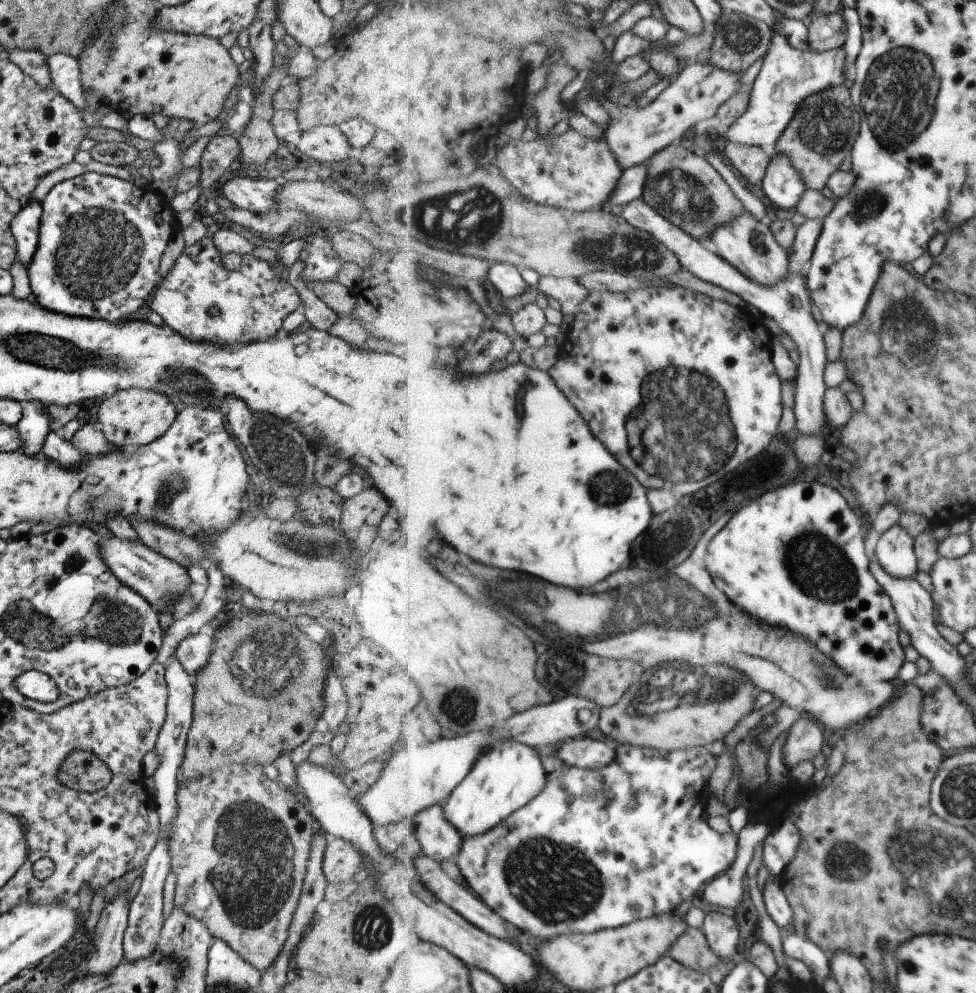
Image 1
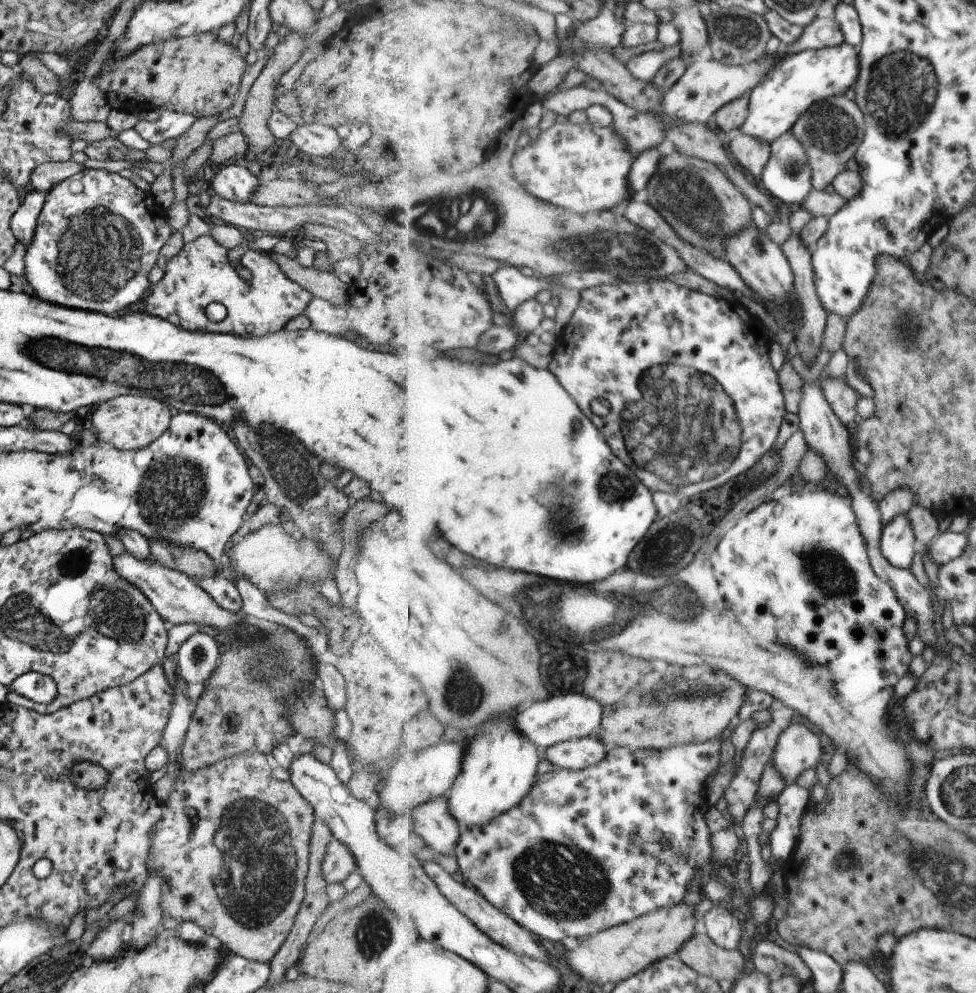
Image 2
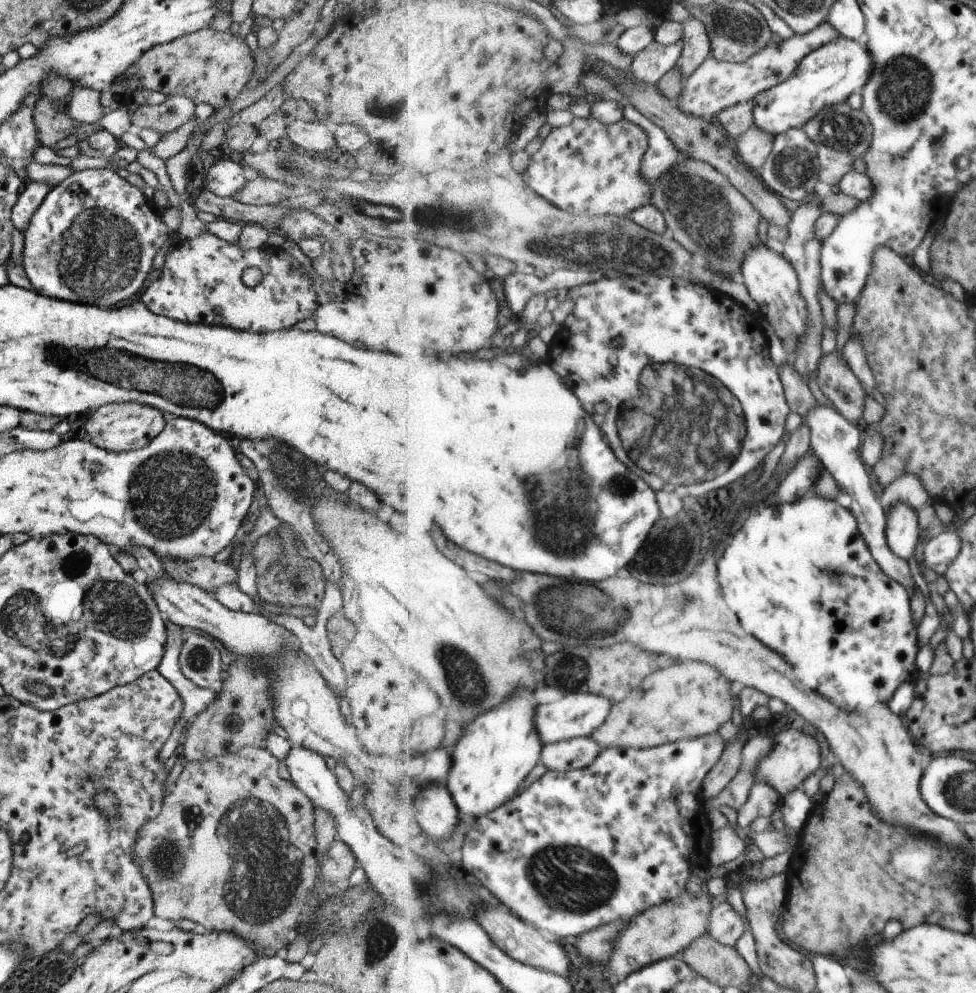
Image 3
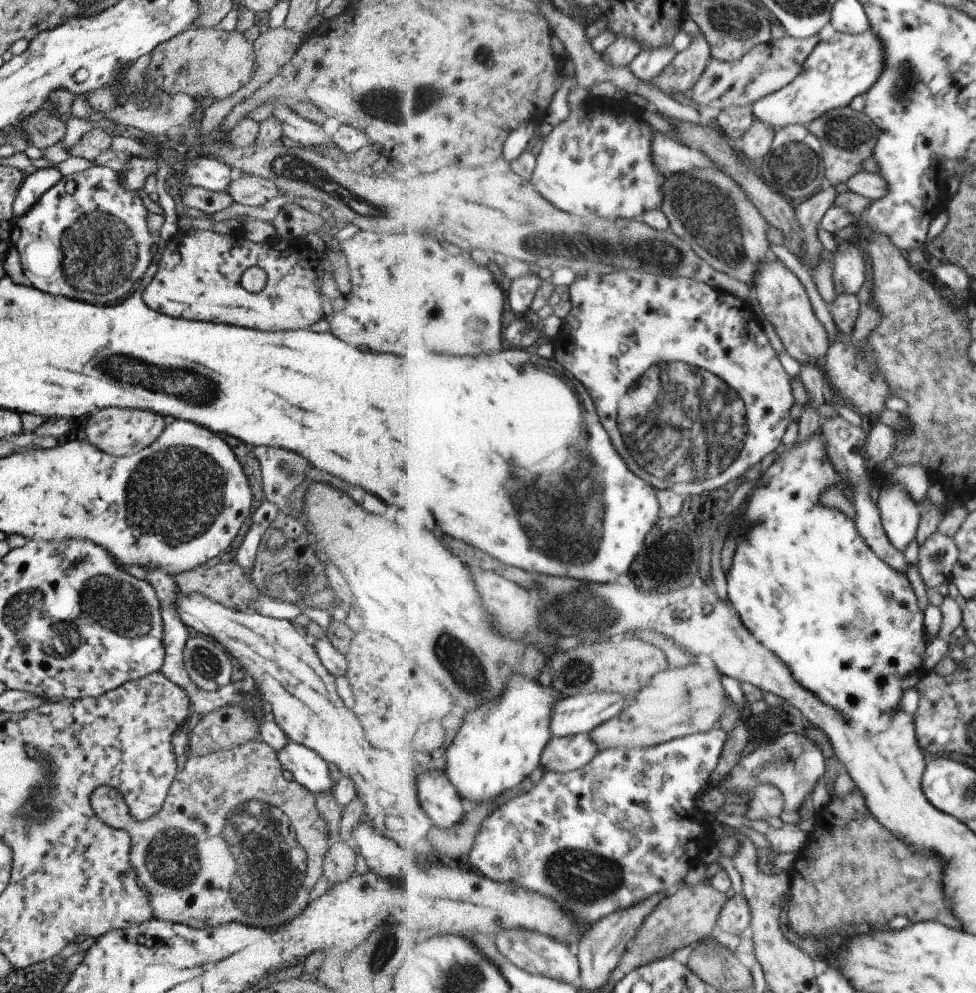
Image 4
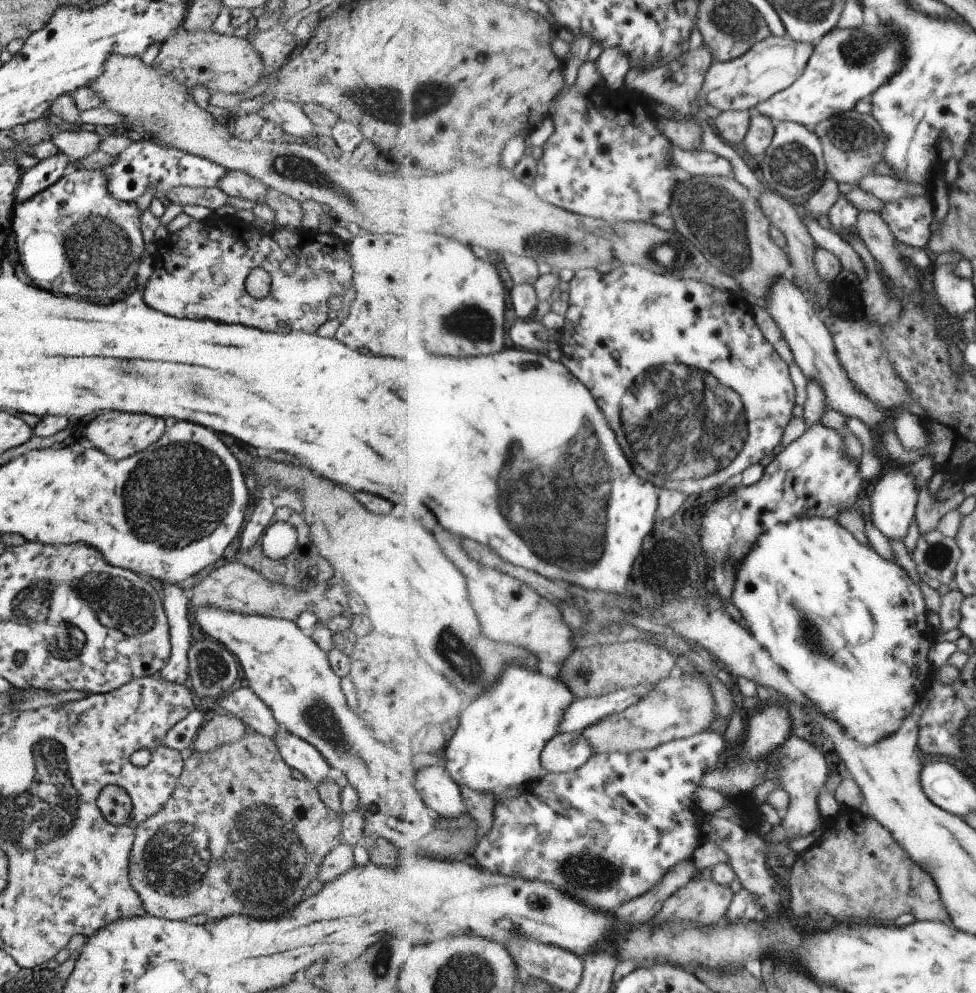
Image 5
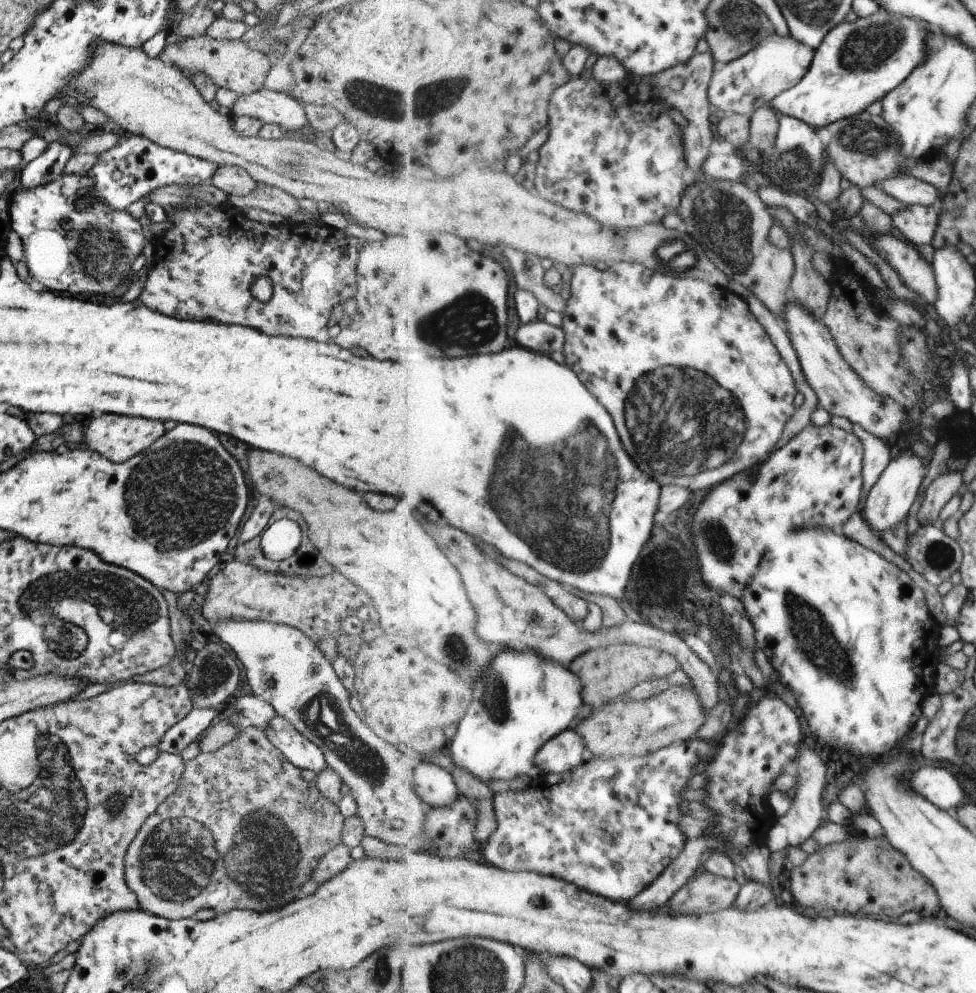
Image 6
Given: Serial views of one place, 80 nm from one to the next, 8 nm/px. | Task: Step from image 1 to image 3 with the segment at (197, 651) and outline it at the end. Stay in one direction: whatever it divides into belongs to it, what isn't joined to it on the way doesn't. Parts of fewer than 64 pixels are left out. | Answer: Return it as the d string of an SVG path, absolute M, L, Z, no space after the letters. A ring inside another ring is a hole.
M192 634L181 643L178 656L181 672L198 687L220 690L225 672L220 662L221 647L214 640Z

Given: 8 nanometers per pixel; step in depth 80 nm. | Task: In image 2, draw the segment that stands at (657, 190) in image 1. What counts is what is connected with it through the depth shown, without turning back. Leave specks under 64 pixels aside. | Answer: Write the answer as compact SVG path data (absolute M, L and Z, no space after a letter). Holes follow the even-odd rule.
M675 150L662 160L647 186L648 201L689 244L700 247L718 259L726 260L726 243L753 226L752 202L715 164Z

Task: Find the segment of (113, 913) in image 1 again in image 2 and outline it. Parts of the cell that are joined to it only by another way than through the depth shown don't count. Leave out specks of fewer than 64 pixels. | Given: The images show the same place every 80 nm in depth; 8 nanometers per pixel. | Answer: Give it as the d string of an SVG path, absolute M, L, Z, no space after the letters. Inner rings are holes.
M119 918L116 922L112 922L101 932L97 932L94 940L85 950L87 960L109 960L113 956L117 956L119 949L123 947L121 940L121 930L125 920Z

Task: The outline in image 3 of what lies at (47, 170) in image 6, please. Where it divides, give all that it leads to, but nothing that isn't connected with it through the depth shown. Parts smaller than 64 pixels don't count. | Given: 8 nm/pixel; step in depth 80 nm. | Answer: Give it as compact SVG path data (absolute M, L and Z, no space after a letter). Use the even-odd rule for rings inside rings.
M27 182L25 188L21 190L21 194L17 196L17 202L11 208L10 220L13 228L19 232L27 230L27 222L29 218L35 214L35 210L39 208L39 204L43 202L43 198L49 193L49 184L45 182Z

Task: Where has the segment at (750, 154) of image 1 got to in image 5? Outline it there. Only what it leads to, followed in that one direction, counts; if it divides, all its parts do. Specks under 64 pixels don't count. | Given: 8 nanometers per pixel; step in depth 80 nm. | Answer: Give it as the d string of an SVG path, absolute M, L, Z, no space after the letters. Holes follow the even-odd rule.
M753 110L752 113L750 131L747 133L743 144L751 155L760 159L773 142L776 123L757 110Z

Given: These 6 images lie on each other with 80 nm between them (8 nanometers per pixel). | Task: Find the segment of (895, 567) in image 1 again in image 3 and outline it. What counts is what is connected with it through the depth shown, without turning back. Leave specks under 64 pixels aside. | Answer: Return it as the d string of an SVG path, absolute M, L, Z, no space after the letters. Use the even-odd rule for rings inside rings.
M895 504L886 512L886 538L891 551L907 561L914 556L919 534L919 516L915 509L907 504Z

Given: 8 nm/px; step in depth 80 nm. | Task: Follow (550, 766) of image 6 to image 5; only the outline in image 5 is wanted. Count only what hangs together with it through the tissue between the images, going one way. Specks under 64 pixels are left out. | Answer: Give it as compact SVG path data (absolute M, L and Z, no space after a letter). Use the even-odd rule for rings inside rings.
M559 733L541 754L541 766L549 773L570 773L595 754L583 733Z

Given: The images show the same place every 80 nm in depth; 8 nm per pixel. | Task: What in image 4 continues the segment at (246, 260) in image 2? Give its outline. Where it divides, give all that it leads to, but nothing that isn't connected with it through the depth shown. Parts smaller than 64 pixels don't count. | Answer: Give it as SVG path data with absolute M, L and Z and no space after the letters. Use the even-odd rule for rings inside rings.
M178 230L161 250L157 270L150 283L142 290L143 302L155 312L192 321L209 321L257 329L260 331L288 331L308 329L312 324L323 319L319 283L325 274L332 276L332 266L326 259L326 250L315 251L304 239L287 242L271 238L262 243L249 242L240 230L227 234L212 230ZM258 266L266 272L266 283L258 293L247 292L240 285L243 271Z

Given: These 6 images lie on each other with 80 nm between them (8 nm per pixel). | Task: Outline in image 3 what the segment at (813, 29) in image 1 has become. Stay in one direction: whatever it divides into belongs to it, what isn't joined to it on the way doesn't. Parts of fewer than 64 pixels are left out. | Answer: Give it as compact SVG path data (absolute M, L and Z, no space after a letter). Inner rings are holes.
M827 20L806 35L795 34L791 38L781 40L779 44L769 43L763 50L756 52L742 63L720 61L712 55L685 81L685 84L682 84L678 100L673 102L686 115L709 120L723 109L753 101L757 95L792 77L808 54L838 39L841 35L838 28L839 24Z

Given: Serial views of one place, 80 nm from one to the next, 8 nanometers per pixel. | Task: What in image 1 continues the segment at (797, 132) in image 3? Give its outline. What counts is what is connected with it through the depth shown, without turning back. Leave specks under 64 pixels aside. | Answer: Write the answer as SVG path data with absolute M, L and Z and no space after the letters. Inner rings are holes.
M777 150L771 151L771 157L764 181L764 194L776 204L778 208L796 208L808 188L804 174L794 165L789 155L780 155Z

